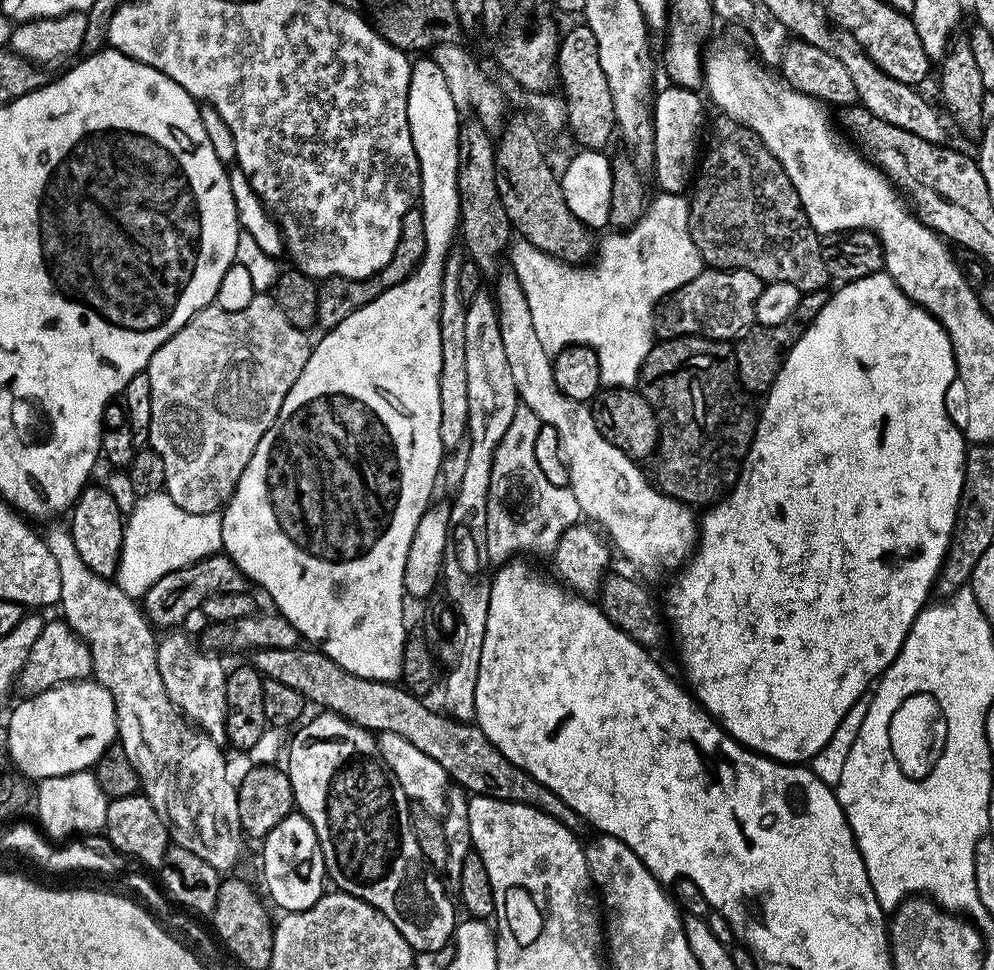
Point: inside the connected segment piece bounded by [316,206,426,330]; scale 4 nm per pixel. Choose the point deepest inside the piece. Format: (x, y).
(337, 298)

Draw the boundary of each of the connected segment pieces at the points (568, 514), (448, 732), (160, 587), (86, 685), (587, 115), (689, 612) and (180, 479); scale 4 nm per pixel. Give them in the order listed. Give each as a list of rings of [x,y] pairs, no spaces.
[[[520,404],[493,454],[486,506],[487,556],[491,565],[499,566],[518,555],[528,554],[524,552],[555,552],[562,533],[581,519],[578,500],[574,498],[571,489],[554,486],[547,481],[546,474],[543,474],[542,468],[538,466],[534,455],[534,442],[537,441],[540,426],[538,416],[529,407]]]
[[[297,646],[290,650],[260,648],[251,653],[250,664],[265,680],[282,682],[298,690],[309,705],[317,704],[317,709],[335,712],[337,716],[343,716],[351,724],[367,728],[373,734],[389,732],[406,738],[406,742],[414,742],[422,754],[430,754],[430,758],[434,758],[434,762],[446,770],[448,777],[472,796],[498,798],[502,802],[530,806],[562,822],[562,826],[571,829],[577,827],[576,811],[566,806],[558,794],[522,770],[522,766],[514,766],[514,762],[510,762],[510,758],[506,758],[506,754],[502,754],[502,750],[498,750],[498,746],[486,738],[480,727],[472,722],[449,718],[439,711],[431,712],[421,697],[399,683],[358,678],[342,670],[338,662],[312,646]]]
[[[223,551],[216,552],[213,556],[202,558],[193,564],[182,566],[178,570],[170,570],[170,574],[162,574],[150,590],[142,598],[142,611],[148,617],[149,624],[160,630],[176,630],[181,627],[183,620],[188,620],[192,615],[197,615],[206,602],[206,598],[218,596],[222,592],[238,594],[248,592],[250,581],[242,570]]]
[[[95,679],[72,680],[68,684],[59,684],[45,692],[37,692],[24,698],[24,701],[17,706],[12,712],[12,717],[6,721],[8,729],[8,754],[12,757],[13,764],[16,765],[17,772],[21,776],[32,782],[39,782],[46,778],[54,778],[62,774],[74,774],[75,772],[87,772],[93,766],[99,764],[100,760],[106,755],[109,748],[117,743],[118,733],[116,731],[116,707],[114,706],[114,698],[110,694],[108,688],[104,688],[101,684],[96,683]]]
[[[577,22],[568,33],[559,37],[556,47],[556,75],[558,84],[564,87],[563,99],[566,101],[566,124],[572,131],[572,136],[577,140],[581,149],[594,148],[607,149],[608,139],[617,131],[614,102],[610,98],[610,86],[606,82],[606,74],[602,71],[602,62],[598,62],[598,38],[594,38],[594,30],[583,22]]]
[[[883,270],[858,278],[856,281],[850,281],[837,288],[837,292],[833,291],[829,295],[826,306],[822,306],[818,318],[814,318],[811,326],[800,335],[798,342],[784,360],[778,378],[763,397],[763,400],[765,399],[764,409],[762,407],[759,409],[756,421],[760,436],[756,436],[752,447],[752,456],[748,456],[748,464],[744,468],[744,480],[740,480],[739,484],[734,486],[727,496],[716,501],[705,511],[708,513],[702,516],[698,524],[698,543],[687,563],[675,573],[675,576],[677,575],[676,581],[668,588],[668,608],[666,604],[667,619],[669,621],[676,620],[676,644],[680,647],[680,664],[684,667],[685,674],[688,675],[689,681],[687,680],[687,683],[690,685],[692,695],[712,715],[712,719],[739,744],[743,744],[751,752],[758,752],[761,756],[768,756],[782,764],[799,765],[801,762],[811,761],[812,756],[818,754],[818,750],[822,750],[822,746],[826,746],[826,742],[830,742],[834,730],[838,730],[838,722],[842,722],[842,718],[846,718],[850,706],[854,706],[854,702],[858,702],[862,693],[869,691],[873,682],[879,681],[880,677],[884,675],[884,671],[892,665],[894,658],[902,650],[904,640],[907,638],[913,622],[916,621],[916,616],[929,603],[930,597],[928,595],[933,595],[936,575],[940,572],[944,555],[948,553],[948,543],[956,525],[956,511],[962,494],[962,478],[964,477],[964,453],[966,451],[964,433],[961,425],[957,421],[955,424],[948,417],[948,387],[954,384],[957,374],[954,350],[946,330],[922,305],[914,303],[894,282],[894,278]]]
[[[256,294],[253,301],[250,302],[244,310],[238,310],[231,313],[230,310],[224,310],[217,306],[203,308],[200,313],[190,318],[182,330],[178,330],[150,358],[147,366],[148,377],[150,378],[150,430],[148,431],[148,444],[162,458],[166,465],[166,482],[164,487],[168,497],[182,510],[190,514],[206,514],[207,512],[220,512],[227,504],[234,490],[238,486],[238,478],[242,478],[242,470],[254,458],[254,450],[258,450],[258,442],[262,442],[262,434],[270,430],[274,418],[278,418],[278,410],[282,410],[282,402],[286,402],[286,394],[290,394],[290,386],[298,382],[298,374],[302,374],[302,366],[310,358],[313,345],[308,344],[306,332],[302,329],[296,329],[287,321],[285,314],[276,305],[276,301],[271,295]]]

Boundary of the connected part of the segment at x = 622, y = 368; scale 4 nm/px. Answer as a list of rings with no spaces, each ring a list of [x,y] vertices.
[[[679,192],[656,194],[653,200],[651,197],[642,218],[633,228],[609,231],[609,236],[599,241],[598,255],[587,266],[563,264],[530,242],[519,238],[511,241],[510,271],[516,275],[526,294],[526,302],[530,304],[530,318],[534,318],[534,330],[538,330],[538,339],[548,356],[556,356],[572,344],[588,344],[598,354],[601,385],[608,388],[632,388],[639,381],[642,362],[654,346],[652,332],[654,336],[658,305],[702,271],[699,250],[688,229],[688,209],[687,195]]]

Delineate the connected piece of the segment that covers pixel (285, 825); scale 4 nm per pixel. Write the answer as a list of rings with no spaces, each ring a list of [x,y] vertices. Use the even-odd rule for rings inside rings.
[[[294,810],[262,841],[264,847],[264,884],[268,887],[267,895],[272,895],[271,903],[277,904],[284,912],[301,912],[325,895],[326,873],[324,870],[324,855],[318,842],[318,834],[314,834],[314,826]]]

